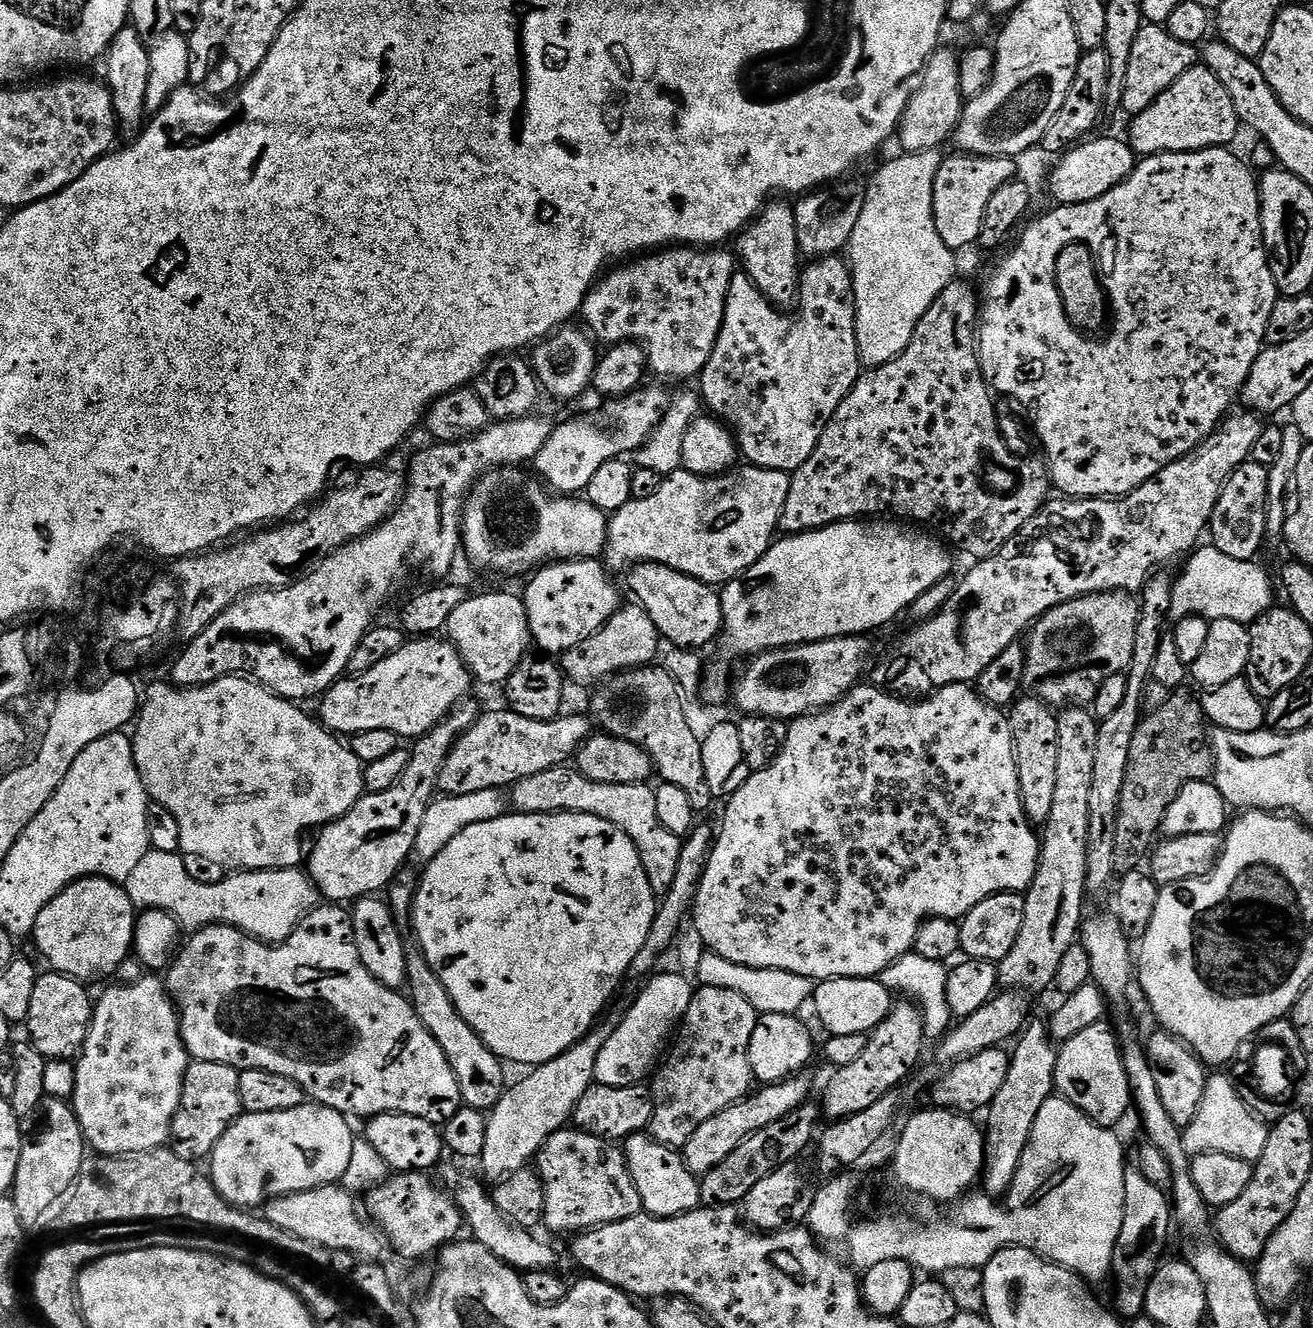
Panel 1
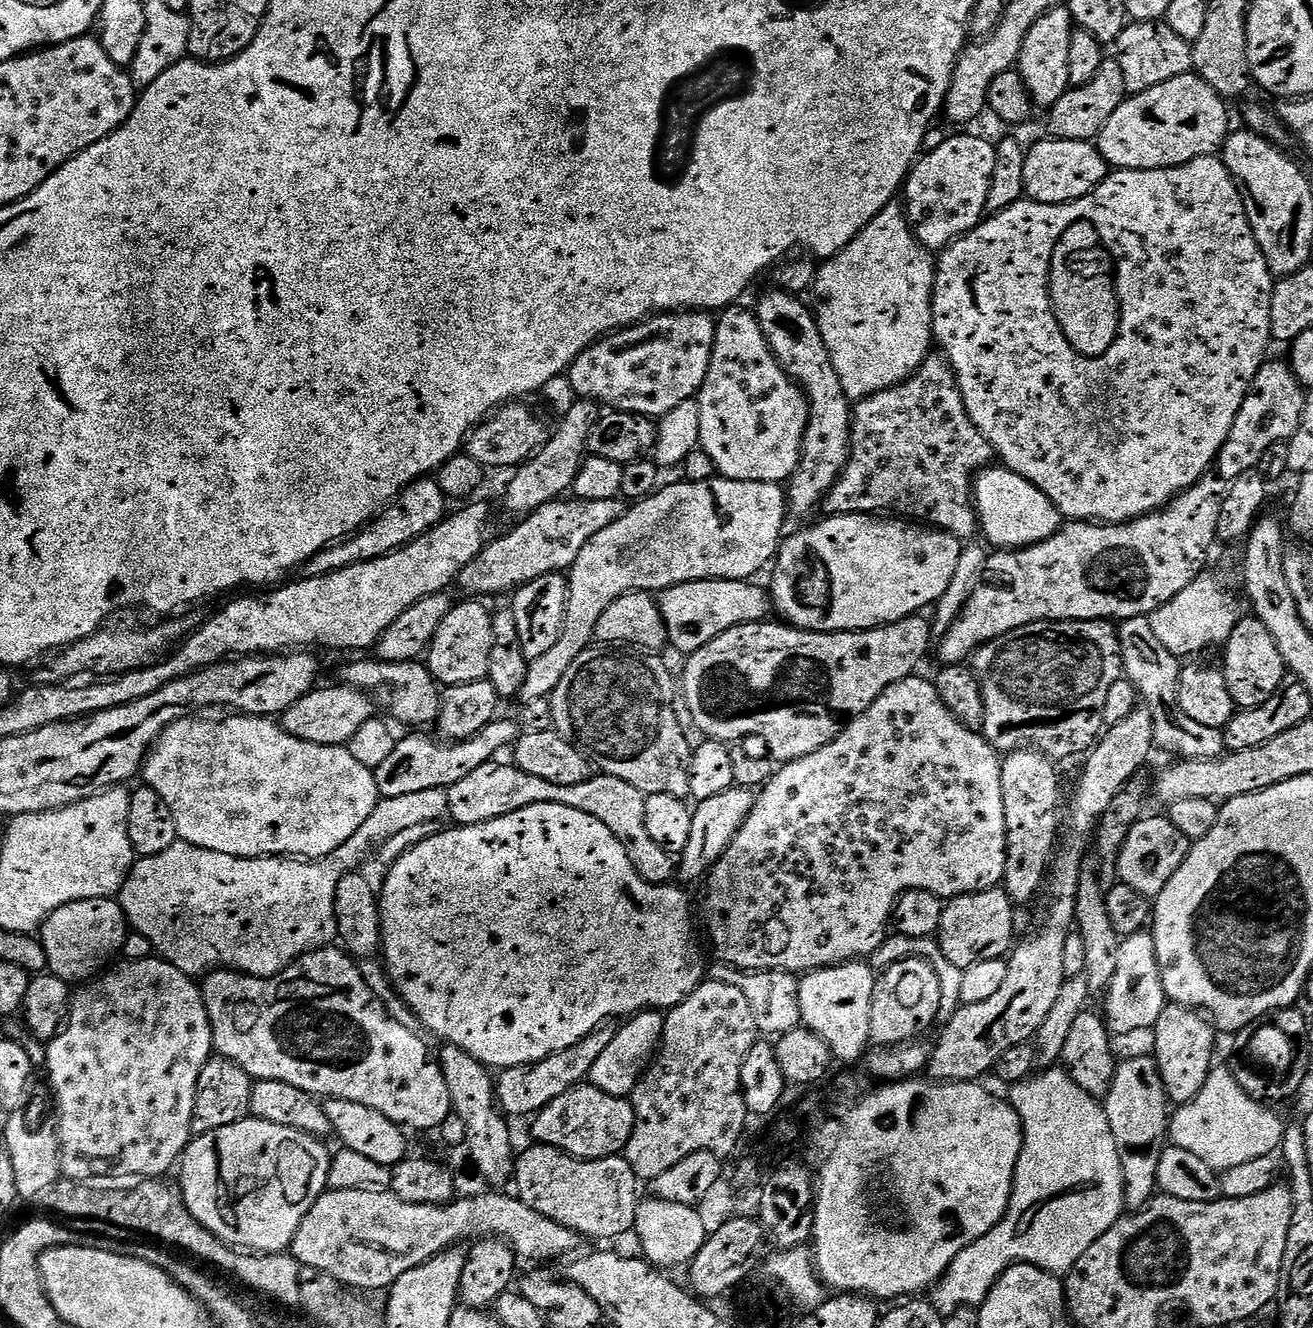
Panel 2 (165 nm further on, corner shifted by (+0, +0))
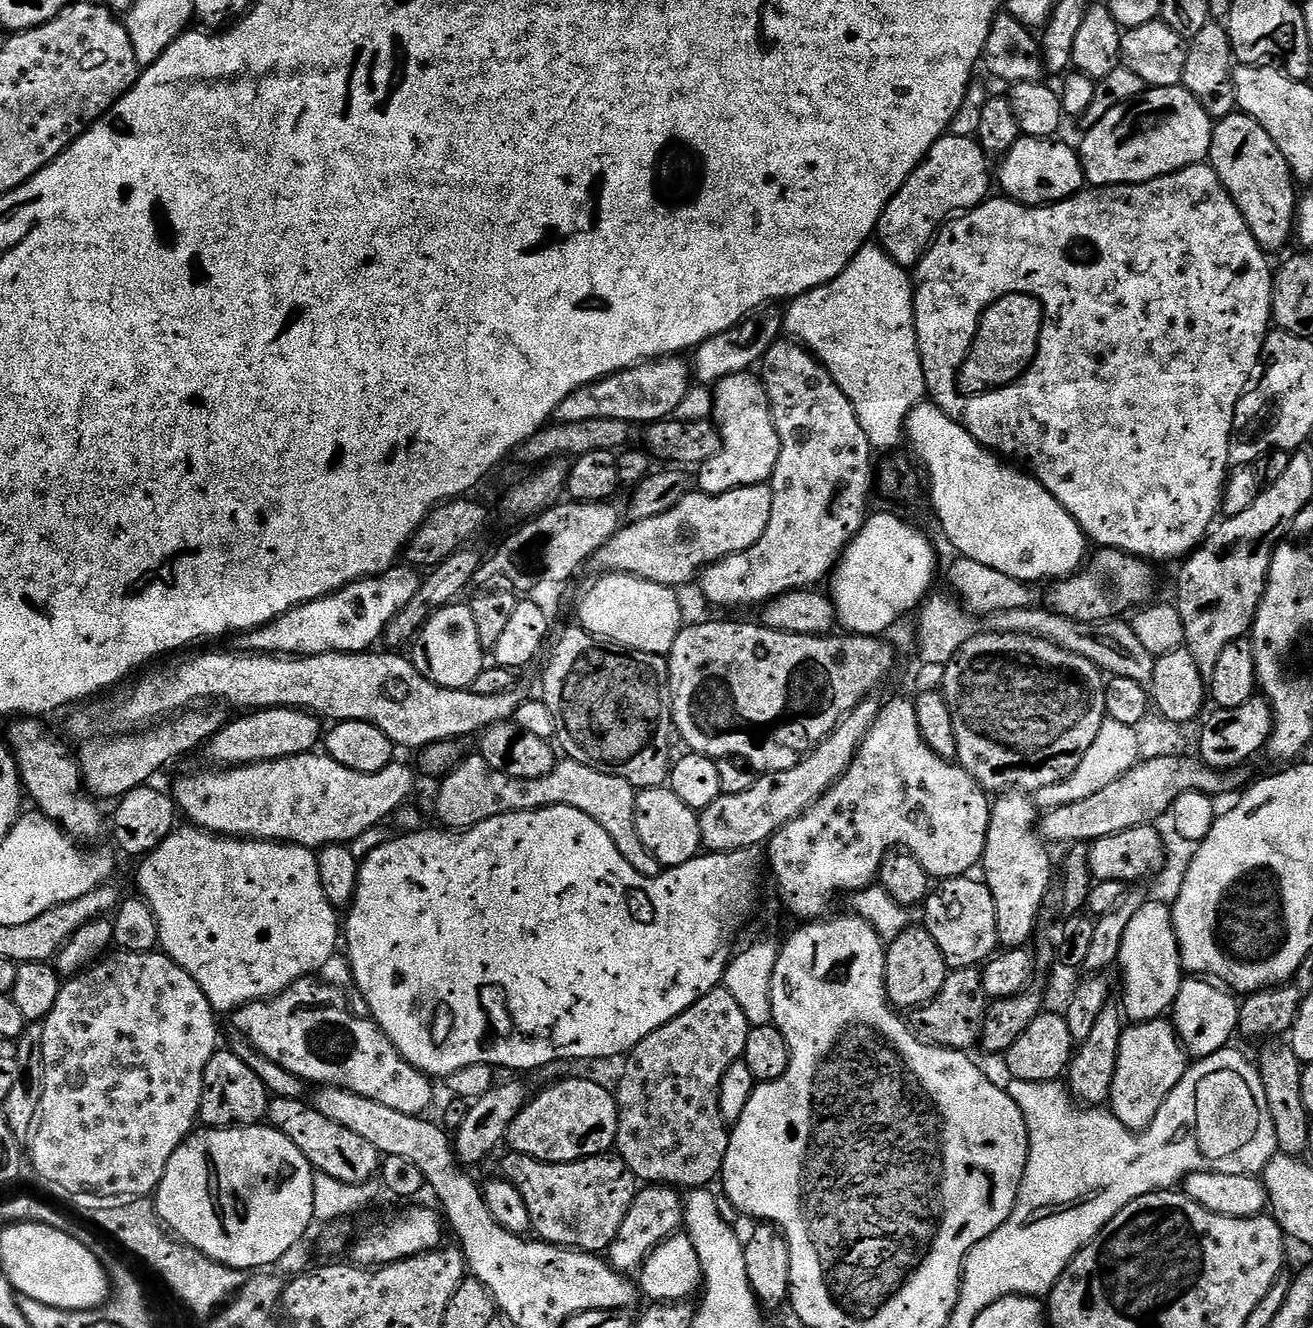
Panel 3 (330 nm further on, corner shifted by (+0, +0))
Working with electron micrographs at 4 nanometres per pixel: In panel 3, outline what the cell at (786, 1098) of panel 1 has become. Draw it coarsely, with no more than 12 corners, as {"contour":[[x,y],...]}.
{"contour":[[667,1184],[637,1191],[606,1259],[632,1274],[684,1223]]}

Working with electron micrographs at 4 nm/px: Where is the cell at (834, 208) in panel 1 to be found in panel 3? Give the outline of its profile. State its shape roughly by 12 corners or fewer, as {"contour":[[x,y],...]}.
{"contour":[[785,309],[753,310],[706,338],[690,360],[695,383],[714,386],[755,369],[785,335]]}

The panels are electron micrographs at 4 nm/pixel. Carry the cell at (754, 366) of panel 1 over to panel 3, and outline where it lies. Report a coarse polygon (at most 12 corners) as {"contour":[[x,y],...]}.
{"contour":[[763,379],[714,385],[720,453],[699,465],[699,491],[768,484],[780,439]]}

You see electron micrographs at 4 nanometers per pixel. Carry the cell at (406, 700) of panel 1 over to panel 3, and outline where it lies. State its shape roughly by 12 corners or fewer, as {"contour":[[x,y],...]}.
{"contour":[[261,708],[229,719],[206,745],[218,766],[311,752],[321,717]]}

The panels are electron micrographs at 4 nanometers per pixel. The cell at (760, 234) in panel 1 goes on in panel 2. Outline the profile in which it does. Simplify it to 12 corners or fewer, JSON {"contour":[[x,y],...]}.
{"contour":[[799,295],[754,305],[776,361],[808,397],[786,508],[812,516],[852,452],[852,409]]}

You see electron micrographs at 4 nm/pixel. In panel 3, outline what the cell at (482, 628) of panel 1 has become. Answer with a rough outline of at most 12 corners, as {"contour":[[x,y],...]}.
{"contour":[[453,602],[416,637],[416,669],[471,689],[486,667],[471,607]]}

